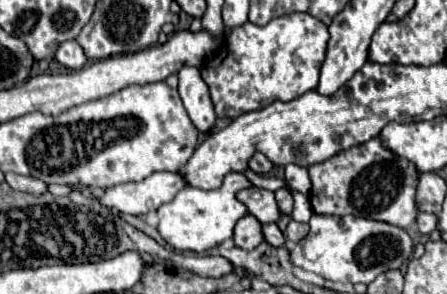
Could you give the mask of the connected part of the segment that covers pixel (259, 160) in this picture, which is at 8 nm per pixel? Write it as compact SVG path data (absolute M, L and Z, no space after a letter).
M256 151L256 155L252 155L252 159L248 161L248 167L254 171L254 173L268 173L272 169L272 163L268 161L268 157L260 151Z

